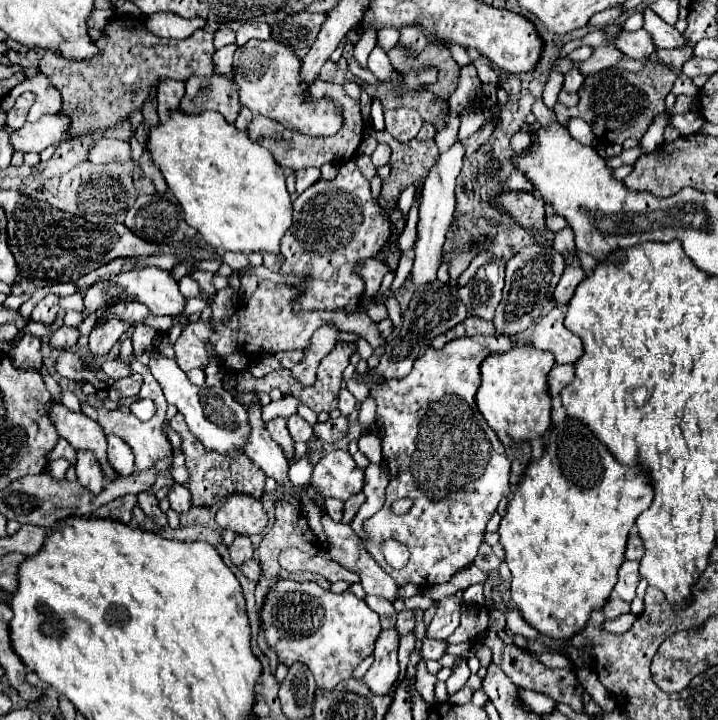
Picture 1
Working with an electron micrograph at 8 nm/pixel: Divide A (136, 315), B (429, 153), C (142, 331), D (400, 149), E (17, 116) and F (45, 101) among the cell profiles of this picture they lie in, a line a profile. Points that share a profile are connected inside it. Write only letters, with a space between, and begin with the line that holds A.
A
B D
C
E
F

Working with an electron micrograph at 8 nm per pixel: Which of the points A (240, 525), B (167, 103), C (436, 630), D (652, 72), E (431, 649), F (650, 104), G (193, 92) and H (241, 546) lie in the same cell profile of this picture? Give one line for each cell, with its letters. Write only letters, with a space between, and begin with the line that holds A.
A
B
C
D F
E
G
H

